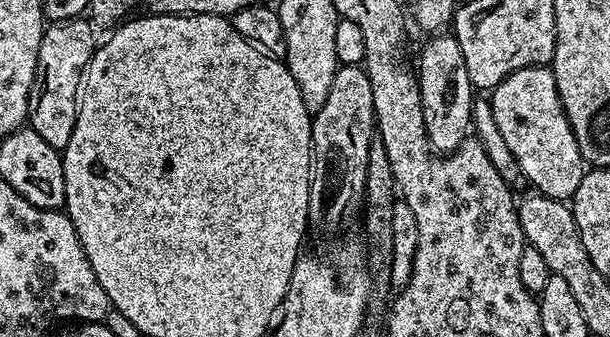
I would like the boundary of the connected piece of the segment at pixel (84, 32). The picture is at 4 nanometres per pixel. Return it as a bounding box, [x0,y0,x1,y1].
[27,16,97,152]

